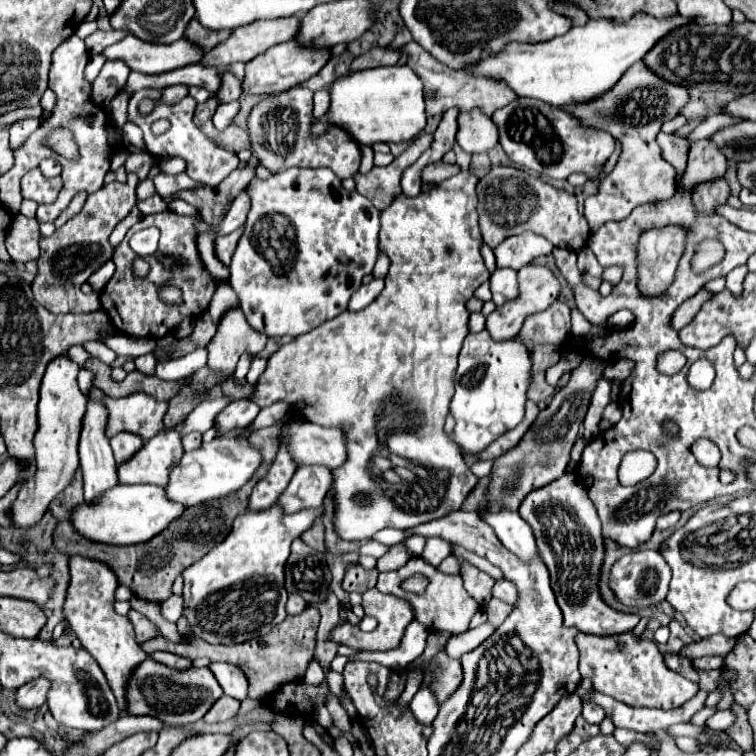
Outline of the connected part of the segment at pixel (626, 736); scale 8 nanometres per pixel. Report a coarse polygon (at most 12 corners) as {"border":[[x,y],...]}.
{"border":[[615,728],[615,736],[621,744],[629,746],[631,740],[651,746],[645,734],[627,728]]}

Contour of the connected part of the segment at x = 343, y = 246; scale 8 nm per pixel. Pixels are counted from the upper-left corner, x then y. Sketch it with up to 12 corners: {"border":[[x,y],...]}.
{"border":[[327,168],[253,178],[231,286],[295,336],[347,310],[379,210]]}

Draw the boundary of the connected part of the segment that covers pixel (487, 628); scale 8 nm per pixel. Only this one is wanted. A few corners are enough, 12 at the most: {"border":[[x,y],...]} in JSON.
{"border":[[491,622],[449,638],[445,650],[461,658],[495,630]]}

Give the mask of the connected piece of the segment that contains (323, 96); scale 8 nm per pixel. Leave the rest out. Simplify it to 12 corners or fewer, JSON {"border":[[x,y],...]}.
{"border":[[317,90],[313,100],[315,118],[327,116],[331,96],[327,90]]}

